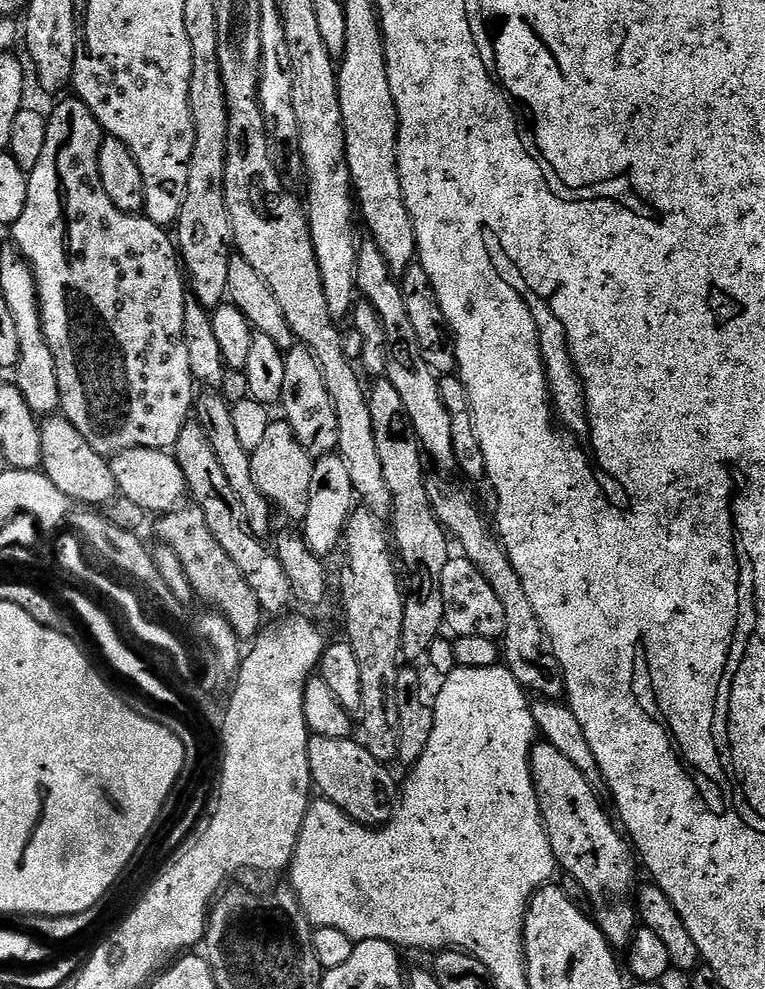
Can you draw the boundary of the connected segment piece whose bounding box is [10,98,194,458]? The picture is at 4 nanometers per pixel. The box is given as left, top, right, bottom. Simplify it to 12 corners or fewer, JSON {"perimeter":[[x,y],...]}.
{"perimeter":[[79,98],[11,243],[59,411],[111,458],[194,412],[173,237],[106,198]]}

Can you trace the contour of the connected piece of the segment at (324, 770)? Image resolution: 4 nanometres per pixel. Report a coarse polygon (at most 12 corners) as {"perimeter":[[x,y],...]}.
{"perimeter":[[309,735],[315,791],[364,828],[402,795],[359,739]]}

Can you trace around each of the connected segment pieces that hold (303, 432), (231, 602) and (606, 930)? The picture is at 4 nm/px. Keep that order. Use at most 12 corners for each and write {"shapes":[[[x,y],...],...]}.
{"shapes":[[[284,352],[283,419],[313,458],[338,449],[338,414],[314,354]],[[202,510],[157,520],[194,596],[237,636],[262,628],[258,598]],[[546,742],[532,781],[556,855],[613,946],[638,931],[638,860],[593,781]]]}

